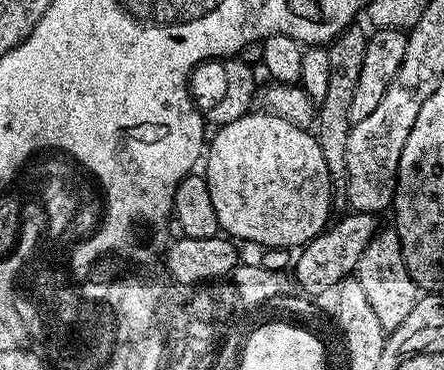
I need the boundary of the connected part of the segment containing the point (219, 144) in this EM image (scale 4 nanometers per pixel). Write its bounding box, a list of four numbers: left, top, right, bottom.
[204,111,334,249]

